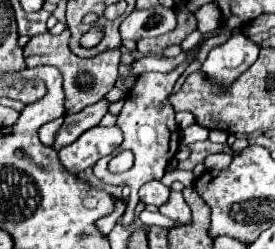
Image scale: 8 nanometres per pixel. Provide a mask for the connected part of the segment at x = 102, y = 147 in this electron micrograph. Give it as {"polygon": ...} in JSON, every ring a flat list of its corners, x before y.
{"polygon":[[94,127,82,133,74,143,58,151,60,163,74,175,80,175,84,169,92,167,98,159,114,153,122,143,122,131,114,127]]}

